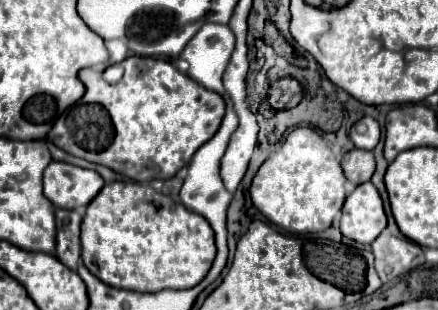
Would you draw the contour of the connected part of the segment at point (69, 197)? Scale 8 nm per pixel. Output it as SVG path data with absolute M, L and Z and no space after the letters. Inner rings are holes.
M52 161L44 169L44 195L62 209L88 205L104 187L102 177L92 169Z

